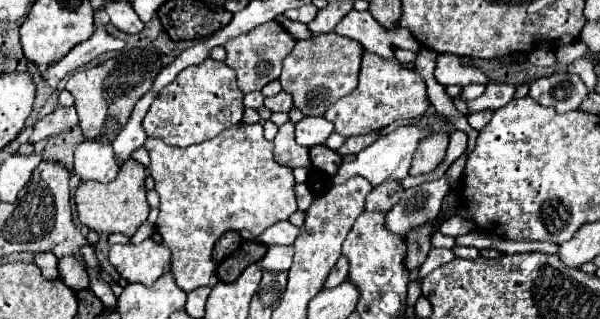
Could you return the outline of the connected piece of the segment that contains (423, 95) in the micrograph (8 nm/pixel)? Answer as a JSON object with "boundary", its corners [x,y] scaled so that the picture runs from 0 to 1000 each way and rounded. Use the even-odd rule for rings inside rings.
{"boundary":[[[608,163],[598,226],[598,270],[585,295],[572,301],[555,332],[548,332],[542,370],[558,389],[562,420],[578,433],[635,408],[662,376],[695,370],[712,345],[712,332],[715,332],[712,276],[698,232],[692,232],[685,213],[668,207],[658,188],[642,188],[632,182],[628,169]]]}

